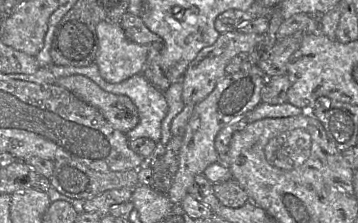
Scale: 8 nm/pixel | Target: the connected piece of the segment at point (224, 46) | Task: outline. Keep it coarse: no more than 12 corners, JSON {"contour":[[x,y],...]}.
{"contour":[[230,31],[201,49],[182,78],[182,100],[195,106],[227,74],[228,62],[264,35]]}

